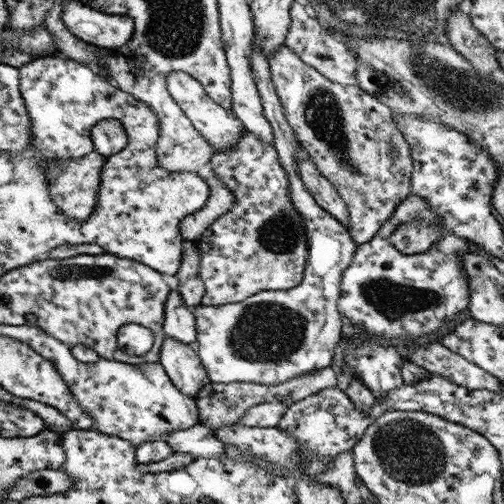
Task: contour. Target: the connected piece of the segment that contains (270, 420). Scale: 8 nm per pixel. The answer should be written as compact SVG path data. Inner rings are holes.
M286 397L274 402L259 404L249 408L239 422L233 422L229 426L244 425L252 428L274 428L278 426L282 415L289 406L290 404Z

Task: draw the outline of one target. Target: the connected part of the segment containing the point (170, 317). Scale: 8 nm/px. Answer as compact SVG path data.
M171 290L166 302L165 322L162 326L166 336L189 345L197 342L195 316L181 299L179 290Z

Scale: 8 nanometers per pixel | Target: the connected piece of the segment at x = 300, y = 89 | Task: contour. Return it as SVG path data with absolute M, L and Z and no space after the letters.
M285 44L271 56L269 64L271 79L278 91L287 120L294 129L295 138L311 156L316 169L326 176L347 204L352 241L356 246L371 243L379 228L395 214L396 207L412 193L411 176L414 174L414 160L410 146L391 112L391 106L384 105L378 97L370 96L356 85L344 86L328 80L318 69L304 64L298 53Z

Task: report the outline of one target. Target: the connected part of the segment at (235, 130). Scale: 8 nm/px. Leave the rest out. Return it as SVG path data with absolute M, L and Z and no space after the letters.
M172 71L168 76L167 89L181 104L181 108L185 110L186 117L192 122L192 125L211 142L211 146L216 152L234 152L239 147L240 140L246 134L244 122L240 121L237 114L234 114L233 109L224 109L217 101L212 100L200 82L189 74Z

